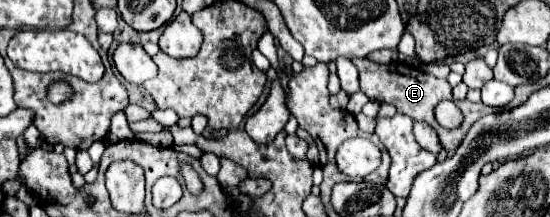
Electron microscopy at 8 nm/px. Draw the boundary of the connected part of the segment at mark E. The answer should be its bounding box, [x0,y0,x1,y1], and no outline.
[351,57,495,151]

